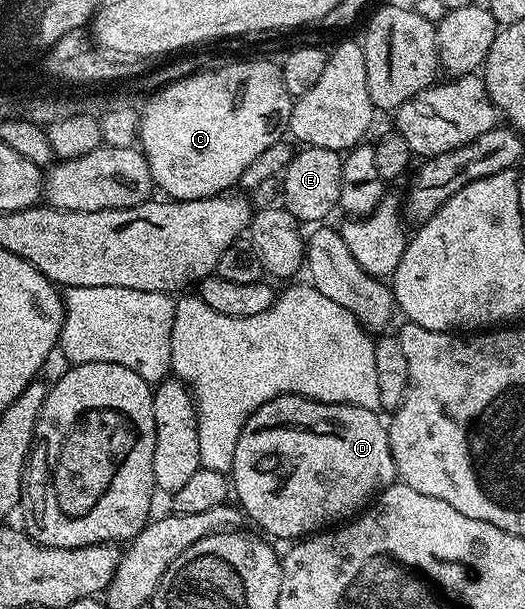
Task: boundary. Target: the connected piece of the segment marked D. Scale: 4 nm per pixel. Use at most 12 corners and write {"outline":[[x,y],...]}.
{"outline":[[277,396],[244,422],[241,511],[285,542],[398,471],[375,409]]}

